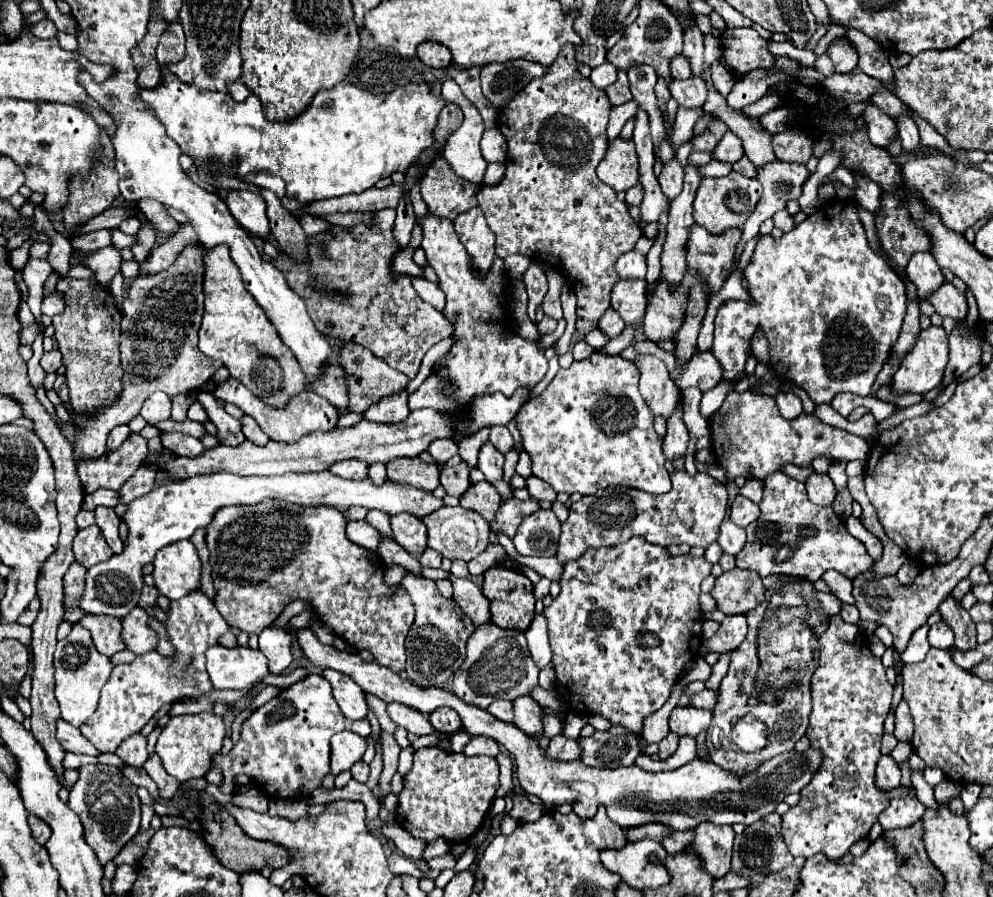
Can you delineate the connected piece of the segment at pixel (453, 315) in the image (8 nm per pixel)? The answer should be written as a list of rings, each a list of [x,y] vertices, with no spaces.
[[[427,213],[421,225],[421,247],[427,255],[427,263],[435,269],[439,277],[439,287],[447,295],[447,305],[441,313],[447,317],[455,331],[451,335],[453,345],[445,353],[447,369],[439,369],[439,373],[429,373],[421,387],[409,395],[409,409],[435,409],[437,413],[443,413],[467,427],[469,419],[465,419],[465,415],[475,397],[497,391],[511,395],[519,387],[533,389],[545,377],[549,365],[545,359],[545,349],[539,347],[539,341],[527,341],[519,333],[501,339],[501,329],[509,329],[507,325],[503,325],[509,323],[509,309],[505,299],[507,293],[503,283],[509,279],[503,259],[495,257],[491,269],[481,275],[479,271],[475,271],[475,265],[461,245],[449,219]]]

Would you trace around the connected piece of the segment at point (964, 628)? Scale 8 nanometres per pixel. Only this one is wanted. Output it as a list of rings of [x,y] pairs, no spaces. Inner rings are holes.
[[[947,597],[947,601],[943,601],[943,605],[939,605],[939,613],[941,613],[943,621],[955,633],[955,647],[961,651],[975,649],[975,645],[977,645],[975,623],[971,621],[969,613],[957,601],[953,601],[953,597]]]

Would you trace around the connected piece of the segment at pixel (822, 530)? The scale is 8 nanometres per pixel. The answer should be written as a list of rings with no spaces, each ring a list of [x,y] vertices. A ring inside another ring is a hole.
[[[783,471],[765,479],[759,509],[759,519],[745,527],[747,543],[737,553],[737,567],[755,569],[761,577],[777,573],[803,577],[807,581],[817,581],[827,569],[835,569],[845,577],[855,579],[859,573],[873,567],[873,559],[865,545],[847,531],[845,521],[833,511],[833,507],[811,503],[805,483],[791,479]]]

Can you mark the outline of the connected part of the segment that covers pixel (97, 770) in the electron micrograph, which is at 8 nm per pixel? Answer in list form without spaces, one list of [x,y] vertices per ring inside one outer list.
[[[83,765],[77,771],[79,781],[71,787],[69,807],[79,815],[85,827],[85,841],[95,849],[101,865],[105,865],[139,831],[141,801],[137,797],[137,785],[133,785],[119,767],[111,765]]]

